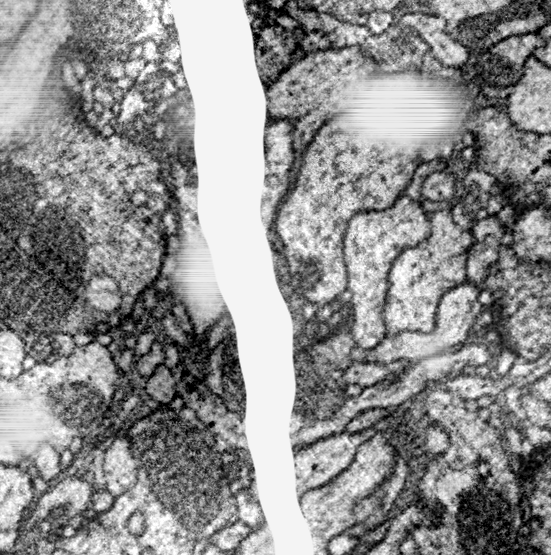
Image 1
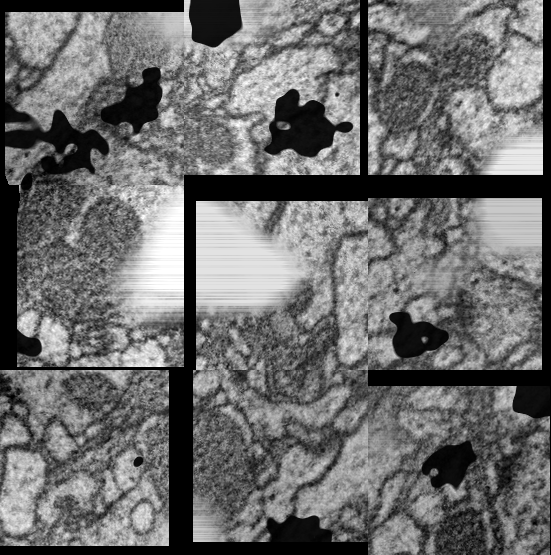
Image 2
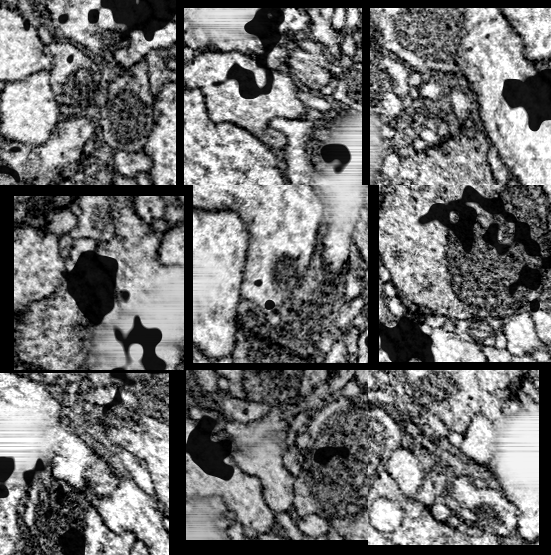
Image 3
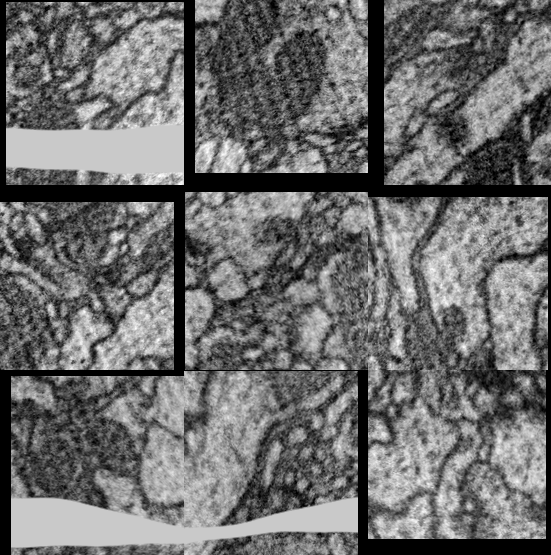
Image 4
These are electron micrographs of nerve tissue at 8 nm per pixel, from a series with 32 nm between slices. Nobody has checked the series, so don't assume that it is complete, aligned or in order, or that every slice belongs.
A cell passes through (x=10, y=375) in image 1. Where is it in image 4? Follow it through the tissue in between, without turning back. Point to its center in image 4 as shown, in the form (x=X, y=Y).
(x=229, y=159)

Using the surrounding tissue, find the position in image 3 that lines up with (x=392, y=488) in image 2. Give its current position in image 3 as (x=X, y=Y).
(x=139, y=466)

